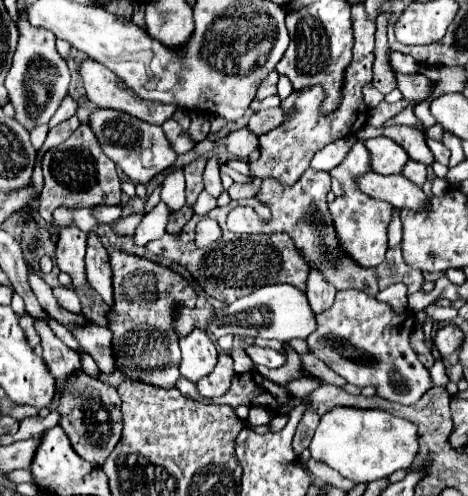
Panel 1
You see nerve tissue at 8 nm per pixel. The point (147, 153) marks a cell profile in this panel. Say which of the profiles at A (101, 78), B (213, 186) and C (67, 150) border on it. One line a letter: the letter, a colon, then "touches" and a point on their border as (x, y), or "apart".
A: touches (130, 114)
B: apart
C: touches (102, 149)

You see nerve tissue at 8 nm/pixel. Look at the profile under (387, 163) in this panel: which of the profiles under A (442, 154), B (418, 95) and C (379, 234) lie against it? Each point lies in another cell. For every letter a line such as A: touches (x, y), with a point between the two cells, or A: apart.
A: apart
B: apart
C: touches (370, 154)

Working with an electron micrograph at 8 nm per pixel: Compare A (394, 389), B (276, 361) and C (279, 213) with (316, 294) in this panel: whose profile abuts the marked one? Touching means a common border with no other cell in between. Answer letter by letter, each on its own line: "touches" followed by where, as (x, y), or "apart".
A: touches (330, 307)
B: apart
C: touches (314, 265)

